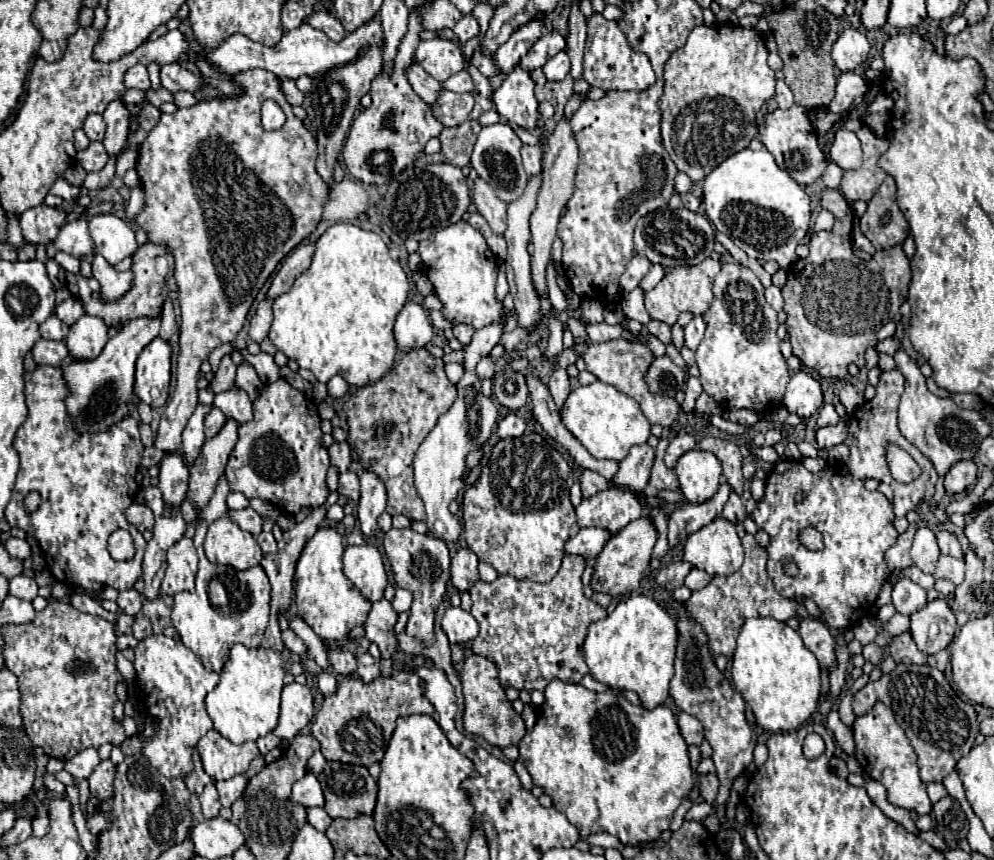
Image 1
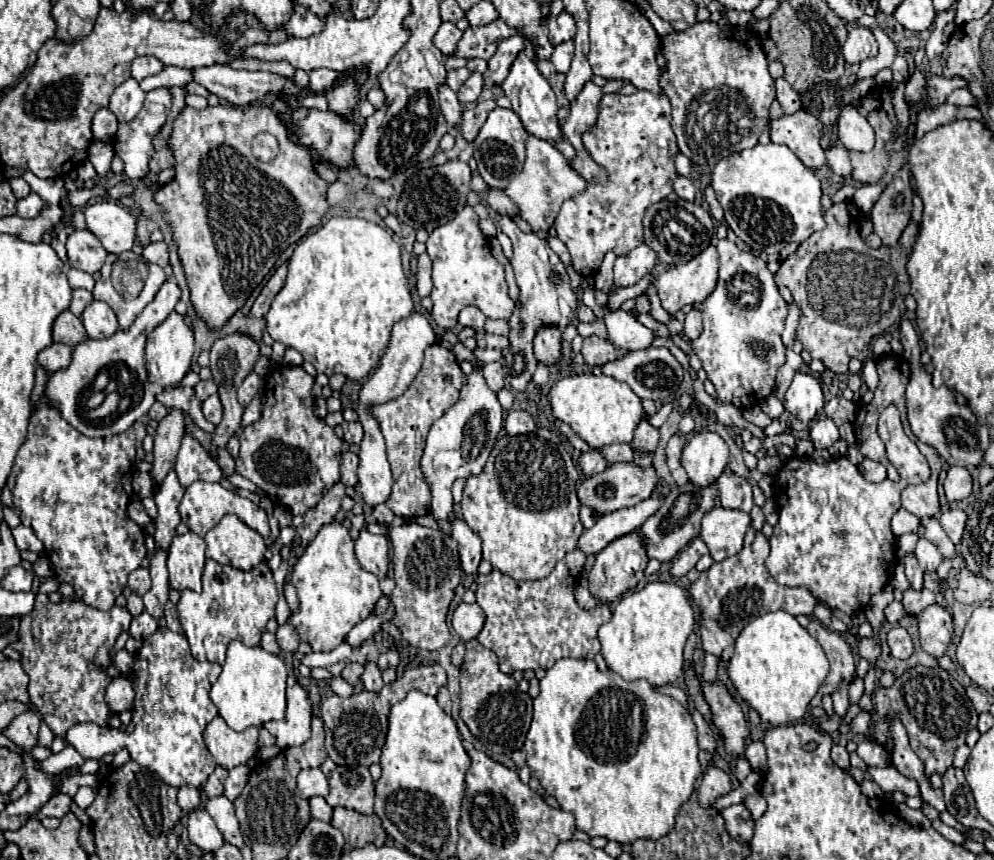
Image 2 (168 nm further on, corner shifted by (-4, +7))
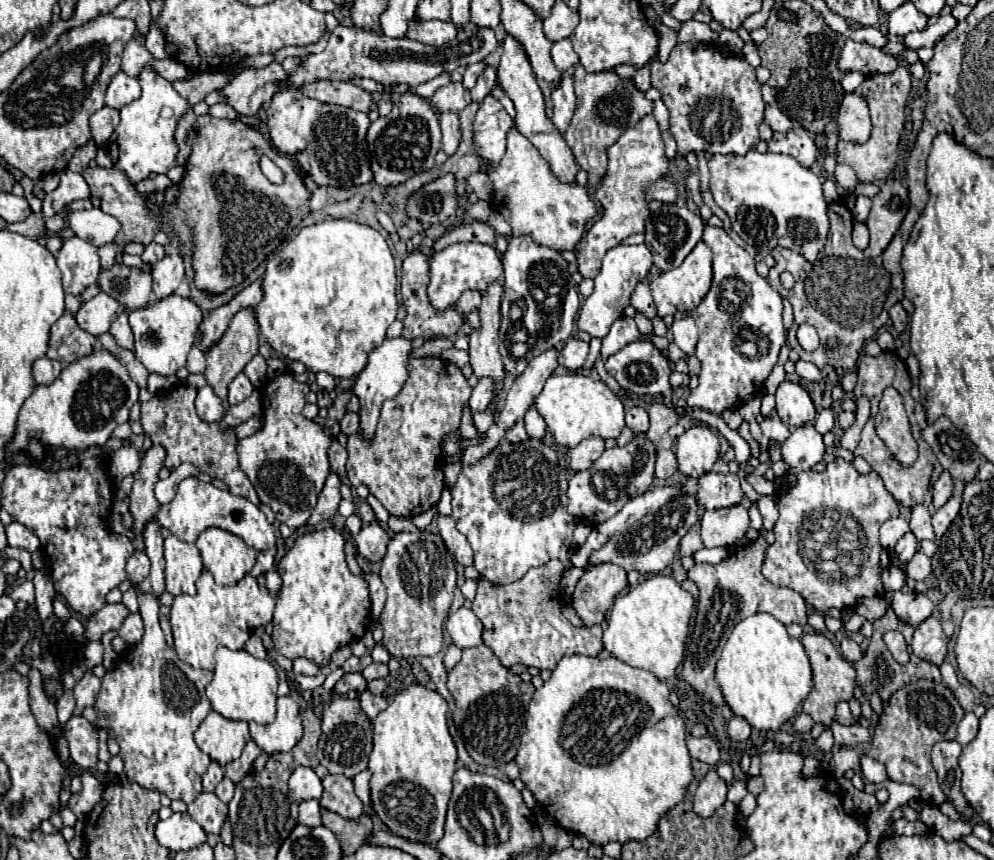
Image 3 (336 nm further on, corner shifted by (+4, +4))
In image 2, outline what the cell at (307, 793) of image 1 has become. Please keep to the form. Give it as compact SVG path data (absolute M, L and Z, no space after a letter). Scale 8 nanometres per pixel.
M308 768L298 774L298 790L304 798L328 796L328 780L320 768Z

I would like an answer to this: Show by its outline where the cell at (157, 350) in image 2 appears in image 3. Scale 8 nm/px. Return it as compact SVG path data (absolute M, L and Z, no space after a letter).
M168 295L166 299L158 299L152 305L136 309L128 315L132 333L134 333L134 355L144 363L150 373L174 375L180 367L186 365L186 355L192 349L198 333L198 325L202 321L202 311L190 297Z

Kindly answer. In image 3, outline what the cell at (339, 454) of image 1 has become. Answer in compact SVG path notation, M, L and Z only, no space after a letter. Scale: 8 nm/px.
M348 411L348 413L344 415L344 419L340 421L340 429L342 429L342 433L346 433L346 435L356 433L356 431L360 429L360 415Z

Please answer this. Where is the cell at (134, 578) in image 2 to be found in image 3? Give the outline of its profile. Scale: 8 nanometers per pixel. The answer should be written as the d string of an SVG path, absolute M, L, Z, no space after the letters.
M136 547L134 555L128 559L128 565L126 565L128 579L130 579L134 585L138 585L138 583L142 583L142 581L146 579L148 571L150 571L150 559L146 557L146 553L144 553L142 547Z

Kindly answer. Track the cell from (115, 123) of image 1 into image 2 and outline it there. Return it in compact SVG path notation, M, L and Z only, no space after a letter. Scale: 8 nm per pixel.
M128 78L124 84L120 84L114 94L110 96L110 104L108 104L108 110L112 110L118 118L118 122L122 120L132 120L140 108L142 108L142 102L144 102L144 92L142 88L138 86L138 82L134 78Z

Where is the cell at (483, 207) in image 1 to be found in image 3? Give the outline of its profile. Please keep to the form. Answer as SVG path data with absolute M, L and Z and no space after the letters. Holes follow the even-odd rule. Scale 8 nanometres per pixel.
M510 237L508 251L502 255L504 265L504 295L502 295L502 327L500 327L500 355L504 367L514 377L520 375L530 361L530 357L540 355L552 347L564 343L574 329L574 317L580 307L580 297L576 291L576 283L568 271L568 261L554 249L536 245L530 237ZM520 307L520 327L528 331L528 355L522 359L514 359L506 347L506 335L514 327L510 317L510 309Z

